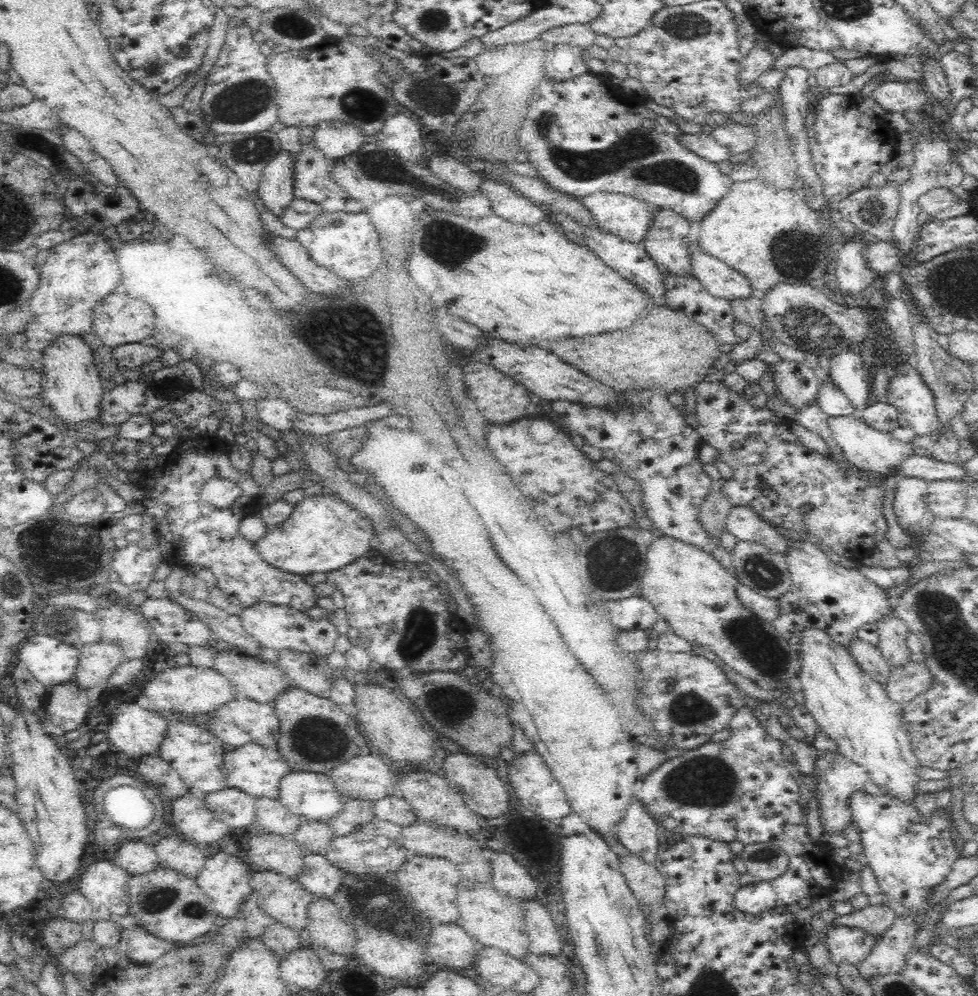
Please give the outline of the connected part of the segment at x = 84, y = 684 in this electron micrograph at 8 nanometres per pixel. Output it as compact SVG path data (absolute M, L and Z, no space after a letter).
M112 643L84 644L80 647L73 681L82 690L90 690L98 684L107 682L116 670L116 666L126 660L122 649Z

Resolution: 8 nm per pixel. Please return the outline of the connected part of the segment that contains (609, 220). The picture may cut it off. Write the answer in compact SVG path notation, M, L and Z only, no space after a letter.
M612 192L590 194L580 199L602 229L635 243L642 243L652 222L652 212L658 209L639 198Z

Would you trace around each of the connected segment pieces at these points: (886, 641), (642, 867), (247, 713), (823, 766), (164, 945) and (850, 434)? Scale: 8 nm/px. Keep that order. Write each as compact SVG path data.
M894 611L876 622L879 633L879 649L891 668L898 668L912 662L912 652L907 646L910 630L906 622L898 618Z
M631 852L619 858L621 873L626 877L627 886L639 904L649 907L656 902L664 904L664 877L657 869L658 866Z
M235 698L232 702L228 702L228 704L220 706L220 708L216 708L213 714L224 722L235 724L242 730L247 731L251 736L252 743L272 747L274 749L278 748L276 736L278 736L278 732L280 732L280 720L276 718L274 707L270 706L270 704Z
M822 751L816 759L812 776L818 781L819 812L825 838L830 835L844 835L843 831L852 823L848 796L868 784L870 775L863 766L848 760L844 755Z
M142 927L123 929L117 949L136 963L151 963L176 946L169 940L154 936Z
M861 415L857 416L832 416L829 417L828 427L832 431L832 438L836 441L836 444L841 448L847 460L860 470L869 470L869 472L877 472L881 474L882 478L892 478L892 476L896 476L896 472L898 472L898 466L900 466L900 462L904 460L904 458L908 458L908 456L912 456L915 453L919 453L912 442L903 442L898 439L894 439L891 433L880 432L871 426L868 426L865 421L862 419Z

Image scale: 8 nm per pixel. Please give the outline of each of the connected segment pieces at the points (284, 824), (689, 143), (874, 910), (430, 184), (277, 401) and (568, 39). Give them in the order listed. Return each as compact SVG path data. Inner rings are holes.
M256 798L256 824L270 834L296 832L301 823L300 817L293 814L281 802L271 798Z
M697 133L679 134L679 143L682 147L690 150L694 155L700 156L700 158L707 162L720 163L728 161L732 156L729 149L726 149L710 134Z
M886 903L865 904L850 914L838 915L831 922L833 926L849 926L860 928L872 937L880 937L883 932L896 920L894 909Z
M377 141L370 144L366 142L354 154L336 160L329 169L334 182L337 182L350 197L366 204L384 197L420 198L425 202L425 208L430 211L448 211L470 218L486 218L494 215L490 200L480 191L462 192L443 182L424 163L405 162L392 151L384 149Z
M274 396L273 398L264 398L264 400L252 400L251 404L256 406L259 420L277 431L294 430L294 418L299 412L289 403L288 399Z
M568 24L546 30L540 34L539 40L544 41L547 46L568 44L586 51L594 44L596 36L589 25Z

